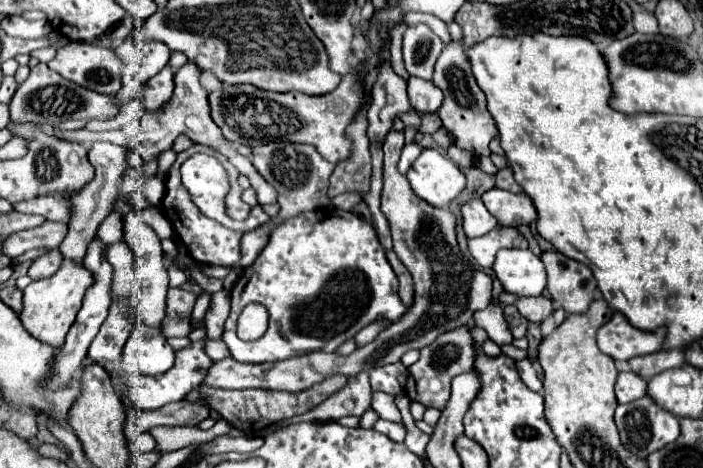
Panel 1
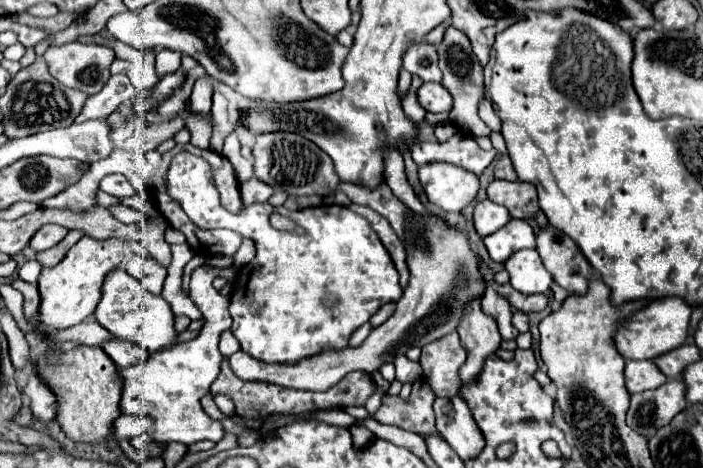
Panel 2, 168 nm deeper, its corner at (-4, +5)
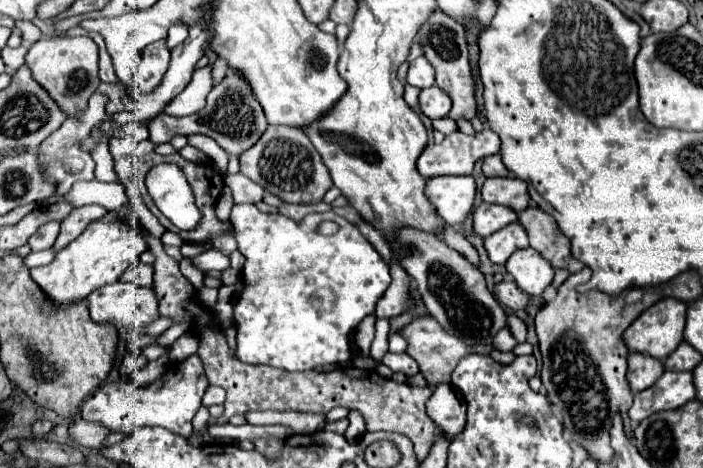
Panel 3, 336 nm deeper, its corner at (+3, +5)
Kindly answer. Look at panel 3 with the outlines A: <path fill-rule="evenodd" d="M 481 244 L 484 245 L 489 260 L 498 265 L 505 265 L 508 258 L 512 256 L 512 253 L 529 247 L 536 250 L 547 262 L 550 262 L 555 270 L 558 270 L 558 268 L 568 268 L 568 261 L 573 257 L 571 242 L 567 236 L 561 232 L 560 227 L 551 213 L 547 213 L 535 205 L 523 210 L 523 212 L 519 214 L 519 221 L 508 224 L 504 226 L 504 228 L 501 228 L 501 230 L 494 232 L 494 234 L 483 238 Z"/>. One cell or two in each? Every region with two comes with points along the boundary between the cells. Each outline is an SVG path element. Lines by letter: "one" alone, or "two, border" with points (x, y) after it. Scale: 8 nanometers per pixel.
A: two, border (519, 221), (526, 232), (529, 246)

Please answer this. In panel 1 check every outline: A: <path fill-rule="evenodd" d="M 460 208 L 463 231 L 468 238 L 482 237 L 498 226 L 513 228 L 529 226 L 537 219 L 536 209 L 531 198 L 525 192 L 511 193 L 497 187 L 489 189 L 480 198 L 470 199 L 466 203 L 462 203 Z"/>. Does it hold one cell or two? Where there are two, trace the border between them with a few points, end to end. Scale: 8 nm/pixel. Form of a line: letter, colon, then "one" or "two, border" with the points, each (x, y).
A: two, border (480, 197), (484, 207), (498, 225)

